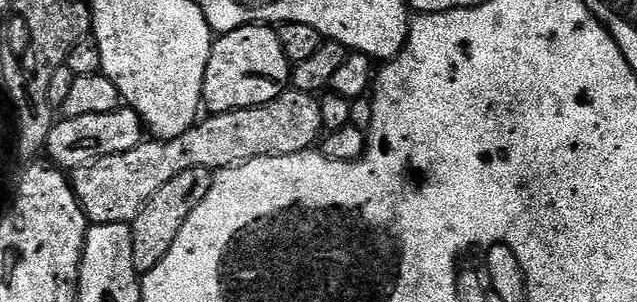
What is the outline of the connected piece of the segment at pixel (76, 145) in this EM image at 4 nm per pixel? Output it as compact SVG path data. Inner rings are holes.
M124 105L114 113L89 113L86 117L57 118L50 129L46 155L55 166L71 173L102 157L126 153L145 142L145 139L146 128L140 120L140 114Z

